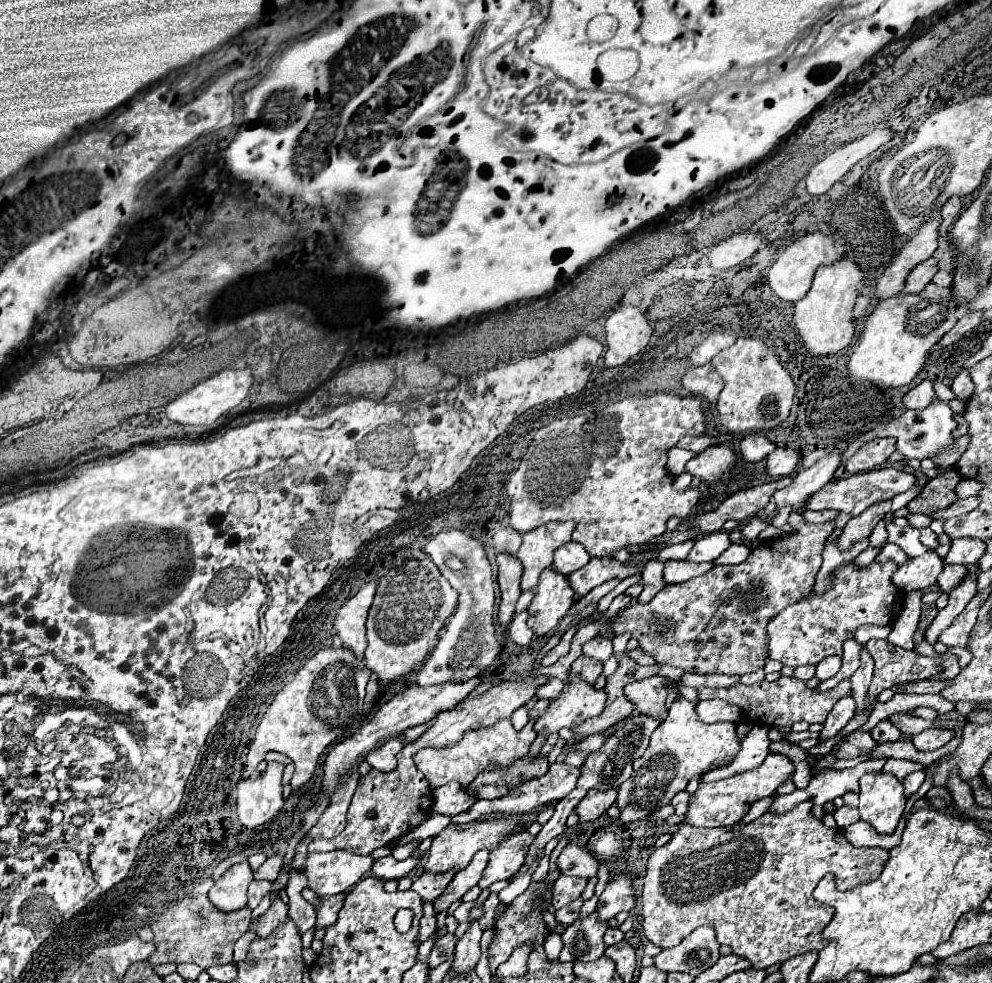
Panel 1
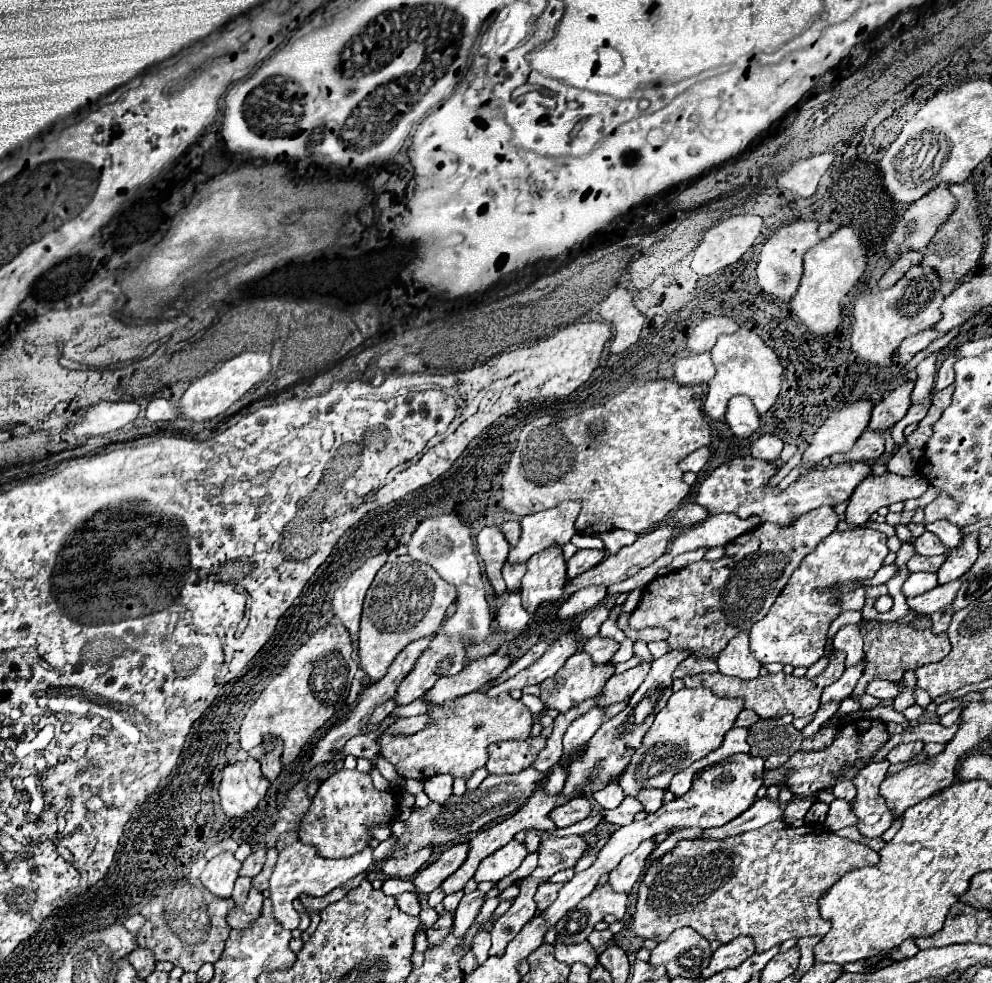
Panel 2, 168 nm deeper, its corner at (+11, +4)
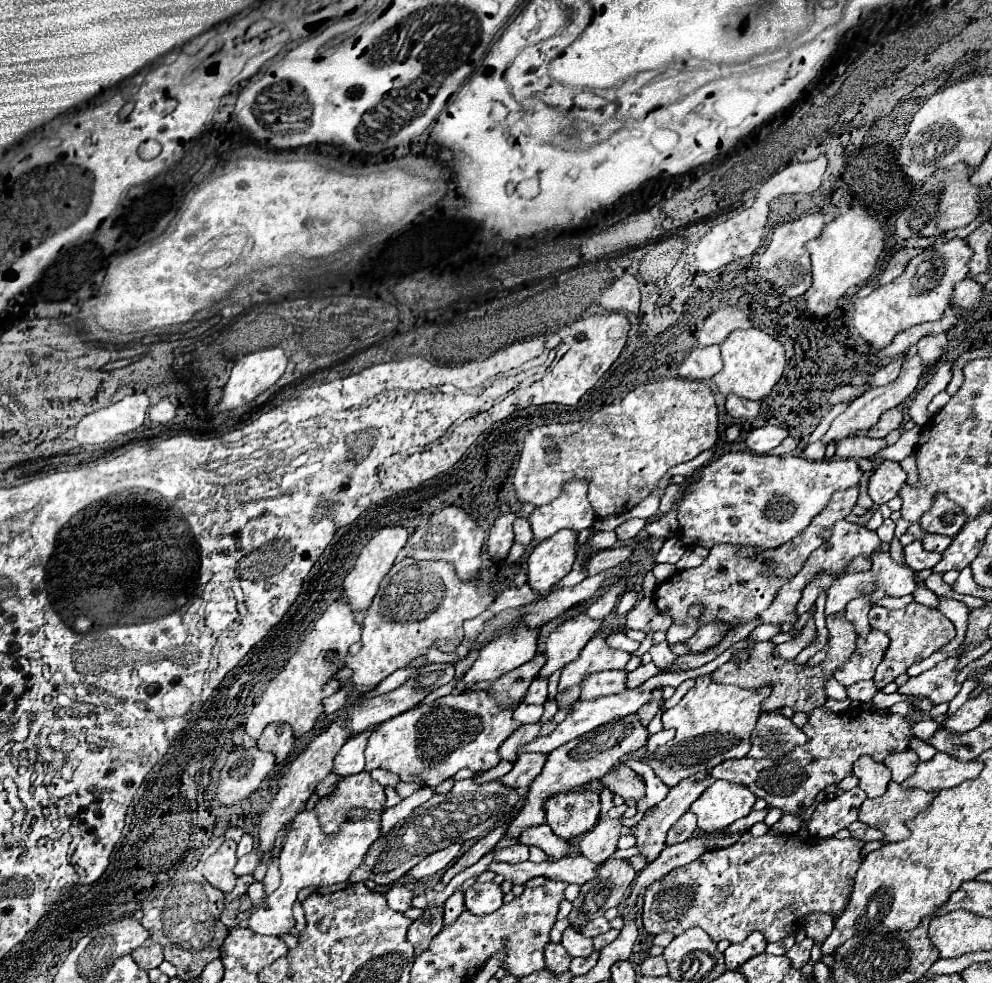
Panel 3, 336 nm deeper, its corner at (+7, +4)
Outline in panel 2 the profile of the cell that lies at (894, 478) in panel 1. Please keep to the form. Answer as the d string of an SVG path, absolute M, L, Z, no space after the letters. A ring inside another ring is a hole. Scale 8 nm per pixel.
M753 456L733 458L721 466L717 466L705 478L705 482L697 490L695 502L699 506L707 508L709 516L715 516L721 512L731 512L743 520L757 516L761 524L773 522L779 526L789 526L789 524L793 524L795 516L803 516L823 504L837 506L837 504L849 500L849 496L853 494L857 484L869 476L871 466L865 462L849 462L849 464L829 466L823 470L809 470L809 472L803 472L785 490L777 490L777 488L769 486L769 480L777 474L777 470L779 470L779 466L775 462L757 460Z

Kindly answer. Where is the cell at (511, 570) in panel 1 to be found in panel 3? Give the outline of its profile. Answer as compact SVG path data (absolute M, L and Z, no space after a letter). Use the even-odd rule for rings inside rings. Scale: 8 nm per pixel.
M515 514L499 516L491 526L491 532L489 532L489 538L487 538L487 556L495 564L501 564L507 558L509 548L513 546L511 524L513 524L515 518L517 518Z

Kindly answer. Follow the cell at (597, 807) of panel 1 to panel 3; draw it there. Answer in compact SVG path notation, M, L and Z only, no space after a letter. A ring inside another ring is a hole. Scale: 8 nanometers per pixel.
M591 790L557 794L545 802L545 812L545 822L549 822L551 830L561 838L571 840L597 824L599 794Z

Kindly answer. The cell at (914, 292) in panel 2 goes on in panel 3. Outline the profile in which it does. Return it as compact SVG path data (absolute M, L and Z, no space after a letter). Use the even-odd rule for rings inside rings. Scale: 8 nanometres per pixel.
M937 236L937 244L917 254L897 280L893 280L887 286L875 288L865 298L855 300L853 322L861 338L869 342L871 348L883 350L887 348L887 344L891 344L891 340L899 332L919 322L939 320L947 304L951 302L951 292L955 284L959 284L969 272L967 266L969 258L971 258L971 248L965 244L965 240L955 238L951 242L941 242L941 236Z

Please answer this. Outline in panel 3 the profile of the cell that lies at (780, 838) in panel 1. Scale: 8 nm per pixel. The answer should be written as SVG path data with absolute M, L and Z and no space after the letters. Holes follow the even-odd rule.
M749 830L741 834L741 840L737 840L735 844L727 846L727 848L717 848L717 850L709 850L705 852L701 858L681 866L681 868L675 868L673 872L669 872L669 876L665 876L665 880L655 880L647 892L645 892L645 904L643 904L643 926L649 934L663 934L663 932L669 932L673 936L679 936L683 934L687 928L693 928L693 926L699 926L703 928L711 940L719 942L719 940L729 940L729 942L743 942L751 932L763 932L765 940L767 942L779 942L791 934L797 934L801 928L803 928L803 922L807 916L811 914L833 914L835 918L845 910L845 906L849 904L849 896L853 892L853 882L855 882L855 872L863 860L863 850L865 842L863 840L857 840L857 838L845 838L845 840L837 840L837 838L813 838L813 836L807 836L807 838L799 838L795 834L765 834L765 836L753 836Z

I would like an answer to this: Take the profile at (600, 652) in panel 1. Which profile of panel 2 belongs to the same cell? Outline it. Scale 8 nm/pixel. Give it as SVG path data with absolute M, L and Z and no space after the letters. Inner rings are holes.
M593 606L591 610L587 610L585 612L585 616L583 616L583 620L579 622L579 632L581 632L581 636L585 636L585 638L591 638L591 636L595 636L595 634L599 634L599 628L601 628L601 624L609 618L609 608L607 606Z

